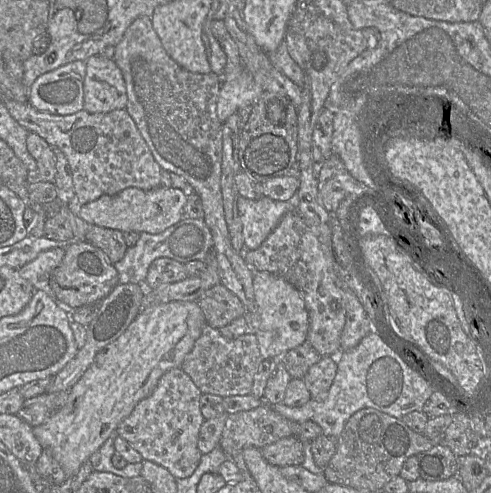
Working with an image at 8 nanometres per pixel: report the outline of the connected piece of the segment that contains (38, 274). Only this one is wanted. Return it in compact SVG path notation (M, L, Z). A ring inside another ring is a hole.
M60 247L42 251L34 260L20 267L18 272L22 278L33 285L36 291L44 291L62 310L71 315L76 309L58 301L50 286L50 276L61 264L64 255L65 249Z

